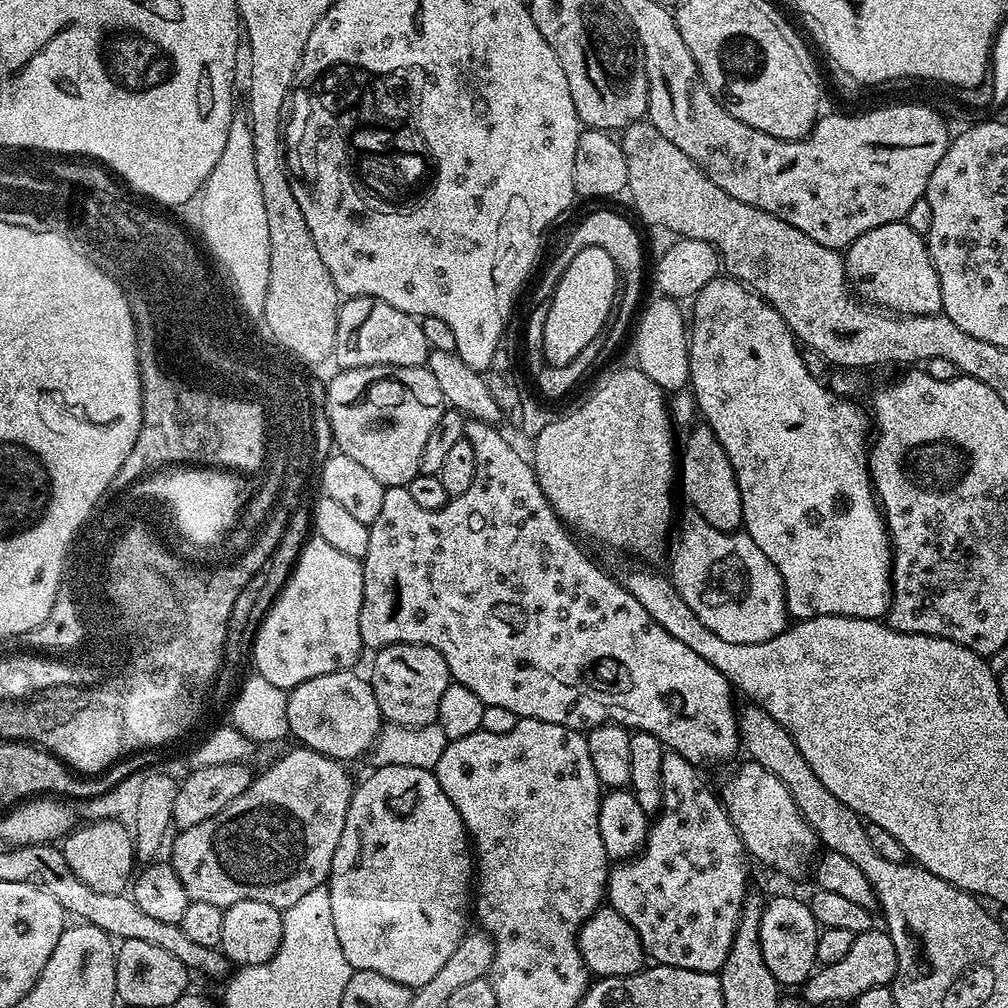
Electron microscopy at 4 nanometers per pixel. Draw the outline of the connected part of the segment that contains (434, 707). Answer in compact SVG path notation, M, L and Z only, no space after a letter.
M391 644L373 656L376 657L372 660L370 683L378 698L381 717L388 724L401 724L407 728L437 723L442 698L453 683L444 655L429 644Z

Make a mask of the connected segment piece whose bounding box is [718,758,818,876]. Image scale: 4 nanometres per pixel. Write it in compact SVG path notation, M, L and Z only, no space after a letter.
M745 759L745 764L740 764L724 780L724 785L718 788L718 795L723 803L728 816L732 819L732 824L738 830L742 838L744 848L749 857L760 864L765 864L768 868L777 868L784 876L800 876L804 871L809 871L814 857L817 855L818 841L816 832L812 825L806 822L806 818L801 816L790 790L766 766L762 766L754 759Z

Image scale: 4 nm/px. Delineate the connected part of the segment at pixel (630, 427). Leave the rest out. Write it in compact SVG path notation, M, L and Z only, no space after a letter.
M635 366L620 368L581 408L576 408L573 412L550 421L537 434L536 449L533 450L532 456L530 452L530 463L536 470L538 486L542 486L542 494L550 502L556 515L573 533L581 532L582 535L589 536L594 543L605 544L606 547L613 548L616 552L629 552L632 556L652 560L663 550L664 543L668 540L668 531L672 528L672 483L677 483L678 480L678 442L676 446L676 440L672 437L672 428L674 429L674 421L670 415L670 404L666 399L664 389L650 382L648 375Z

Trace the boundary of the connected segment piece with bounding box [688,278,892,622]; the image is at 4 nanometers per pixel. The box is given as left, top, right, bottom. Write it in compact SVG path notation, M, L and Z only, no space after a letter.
M717 278L711 280L706 286L702 286L702 290L696 293L692 304L692 316L690 312L690 339L688 341L688 353L690 354L690 391L696 397L696 407L703 421L712 428L716 437L726 450L726 454L730 458L730 462L734 466L734 474L738 478L738 490L742 494L742 514L744 515L743 531L747 532L750 538L754 538L754 542L758 546L758 550L762 550L762 554L766 554L766 558L770 558L770 562L774 562L774 566L778 570L778 574L784 583L784 597L786 598L786 606L788 607L789 617L793 621L809 620L810 618L818 618L819 616L857 616L863 620L880 620L887 617L888 609L892 607L892 546L888 539L888 527L884 525L884 513L876 499L876 493L872 487L872 473L868 471L868 458L870 455L870 416L867 411L864 412L856 404L851 404L851 399L845 398L839 392L833 392L827 383L824 384L804 365L805 353L802 351L801 345L793 336L790 329L786 326L786 322L782 318L782 314L778 314L778 310L774 310L766 301L746 284L731 278Z

